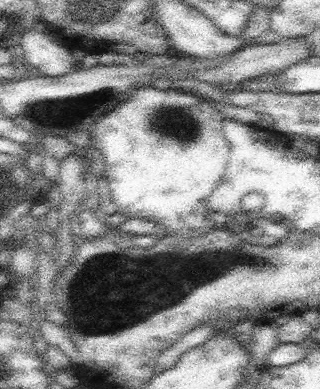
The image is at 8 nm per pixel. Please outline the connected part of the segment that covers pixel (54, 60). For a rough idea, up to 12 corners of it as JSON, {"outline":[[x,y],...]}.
{"outline":[[33,28],[22,34],[19,62],[41,76],[80,69],[76,51]]}

